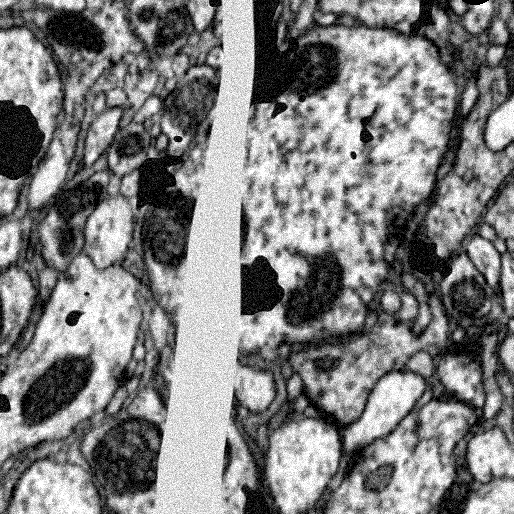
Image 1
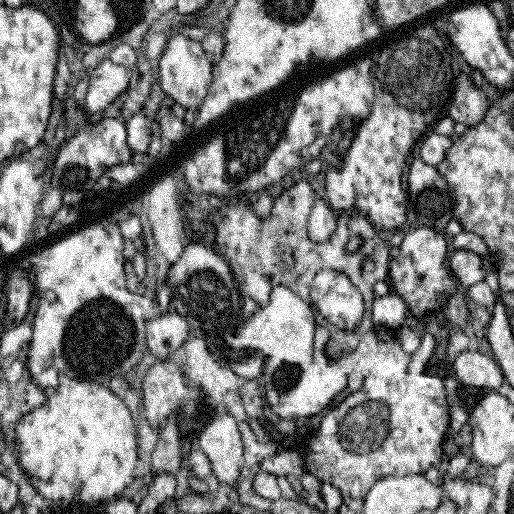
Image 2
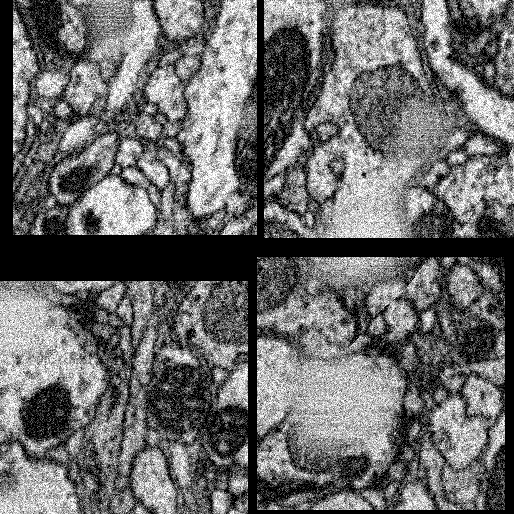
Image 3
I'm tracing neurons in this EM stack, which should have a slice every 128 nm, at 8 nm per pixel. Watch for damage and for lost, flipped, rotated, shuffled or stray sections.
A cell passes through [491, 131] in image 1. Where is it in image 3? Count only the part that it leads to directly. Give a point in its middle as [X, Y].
[499, 116]

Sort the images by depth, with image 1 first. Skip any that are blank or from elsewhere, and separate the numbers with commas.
1, 2, 3

